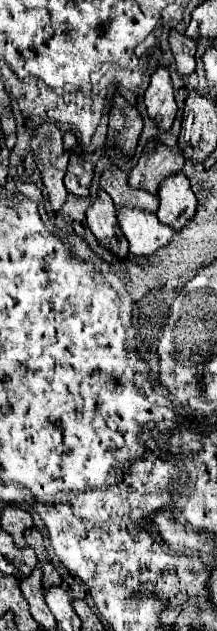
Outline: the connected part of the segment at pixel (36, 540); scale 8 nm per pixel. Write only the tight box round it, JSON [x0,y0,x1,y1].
[24,528,48,566]

